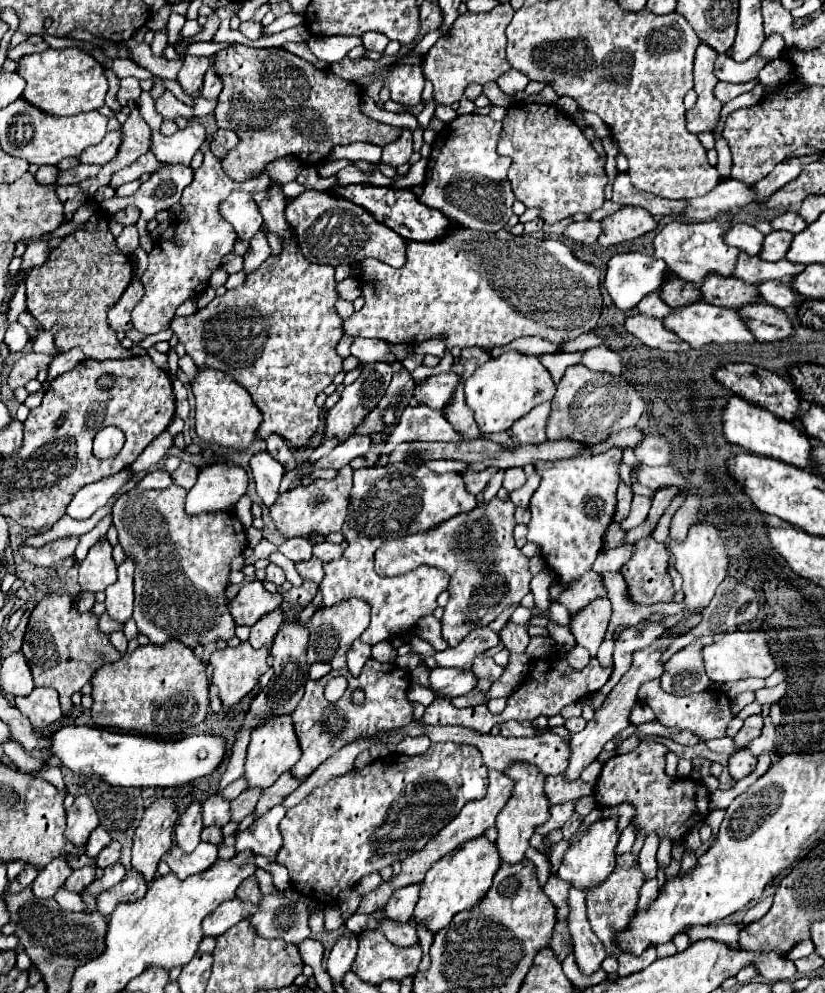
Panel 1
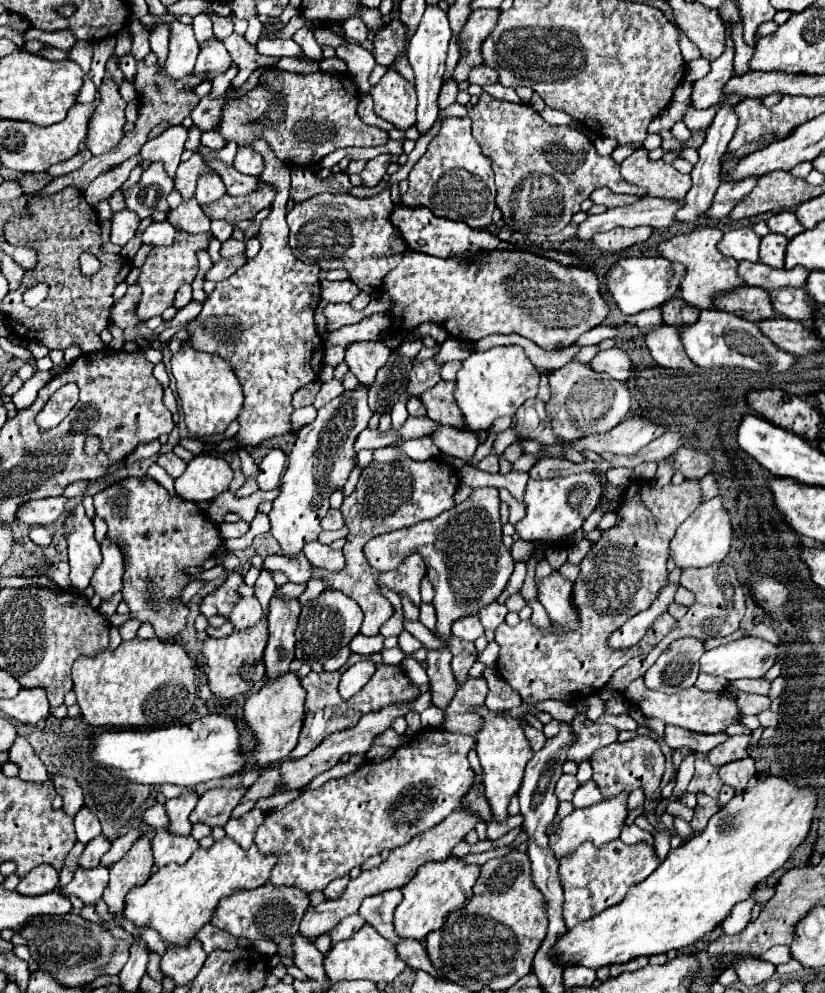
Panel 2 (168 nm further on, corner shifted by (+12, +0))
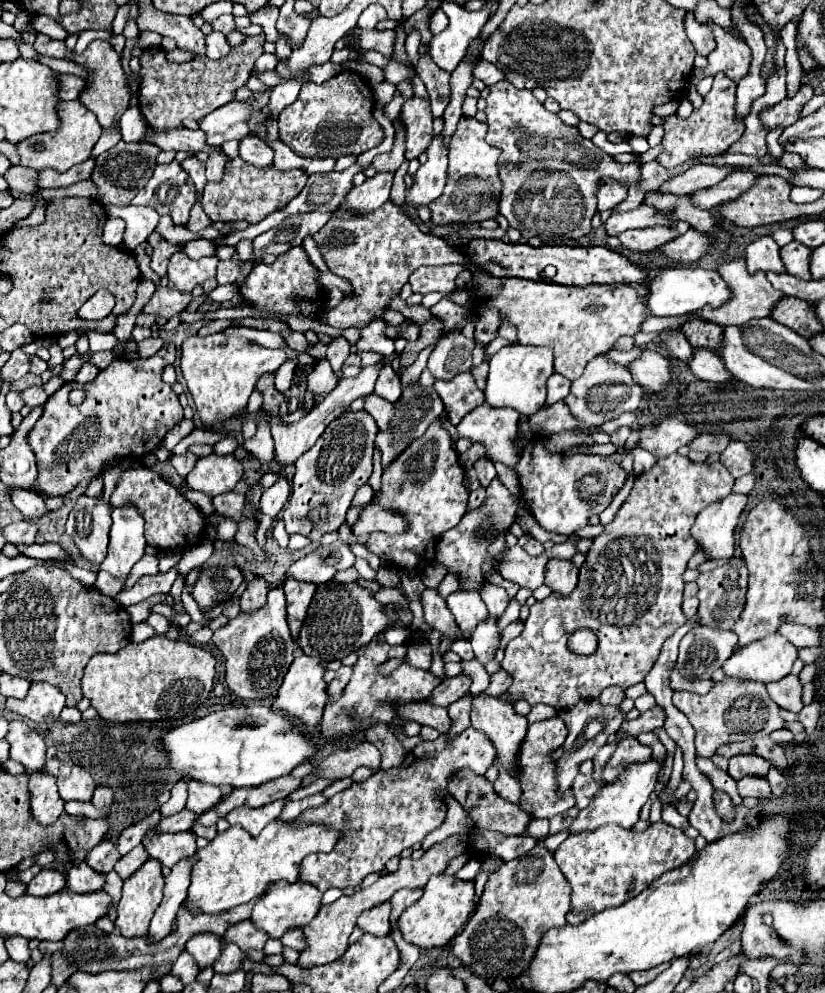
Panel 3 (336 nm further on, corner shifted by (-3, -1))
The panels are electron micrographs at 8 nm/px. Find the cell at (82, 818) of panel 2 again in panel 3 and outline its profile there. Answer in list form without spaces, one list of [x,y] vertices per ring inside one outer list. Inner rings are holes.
[[[96,787],[96,793],[94,793],[94,797],[92,797],[92,805],[94,807],[98,807],[98,809],[102,809],[102,807],[108,807],[110,803],[114,801],[114,795],[112,795],[112,787]]]

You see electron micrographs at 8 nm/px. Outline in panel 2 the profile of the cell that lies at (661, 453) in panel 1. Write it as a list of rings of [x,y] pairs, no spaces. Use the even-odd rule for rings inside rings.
[[[681,448],[669,456],[675,472],[681,472],[685,478],[703,478],[711,470],[711,458],[693,448]]]

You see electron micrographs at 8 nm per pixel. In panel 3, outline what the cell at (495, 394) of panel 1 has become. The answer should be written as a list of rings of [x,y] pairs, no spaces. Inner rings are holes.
[[[502,347],[490,361],[490,373],[486,383],[486,403],[492,407],[512,407],[518,413],[530,417],[542,409],[546,399],[546,381],[554,373],[554,355],[550,347]]]

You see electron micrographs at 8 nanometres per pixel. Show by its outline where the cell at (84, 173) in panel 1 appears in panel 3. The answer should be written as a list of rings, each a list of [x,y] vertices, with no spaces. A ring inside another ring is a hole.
[[[18,165],[18,167],[10,167],[4,173],[4,179],[8,181],[10,189],[22,191],[22,193],[36,193],[36,175],[38,175],[38,171]]]

